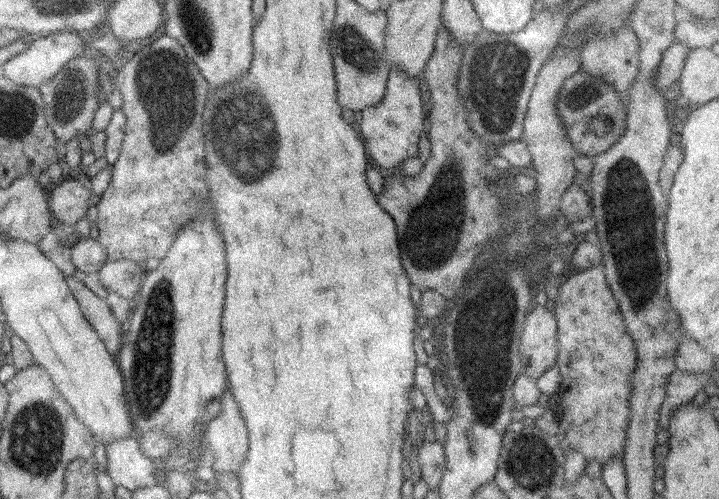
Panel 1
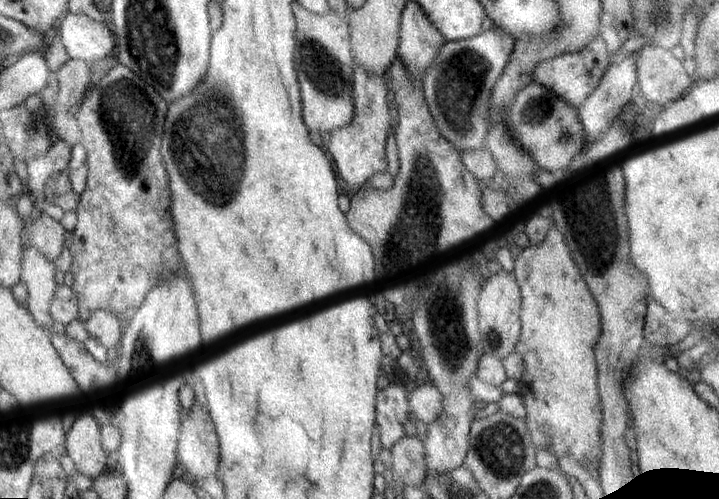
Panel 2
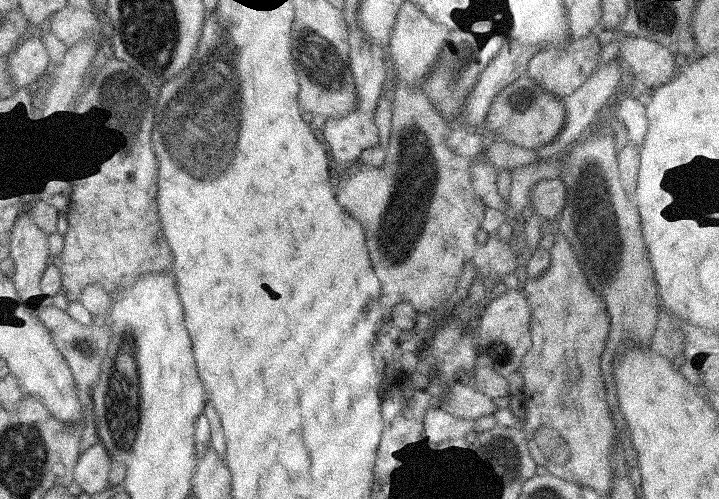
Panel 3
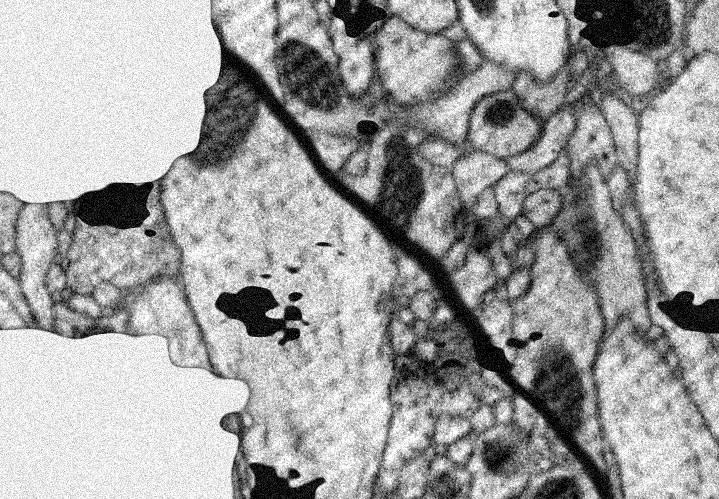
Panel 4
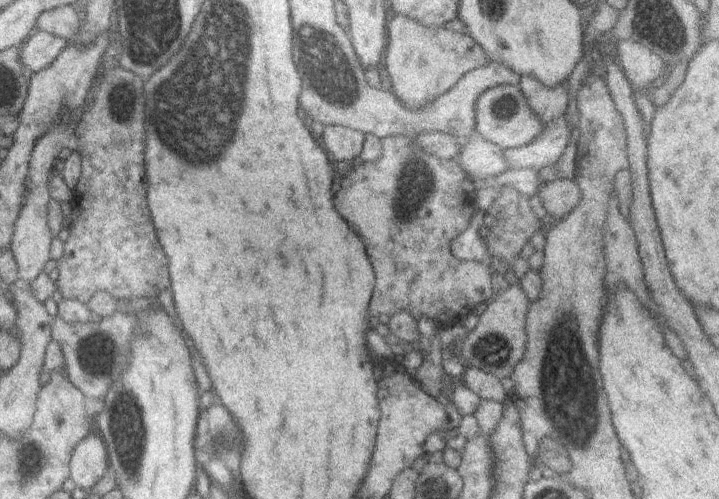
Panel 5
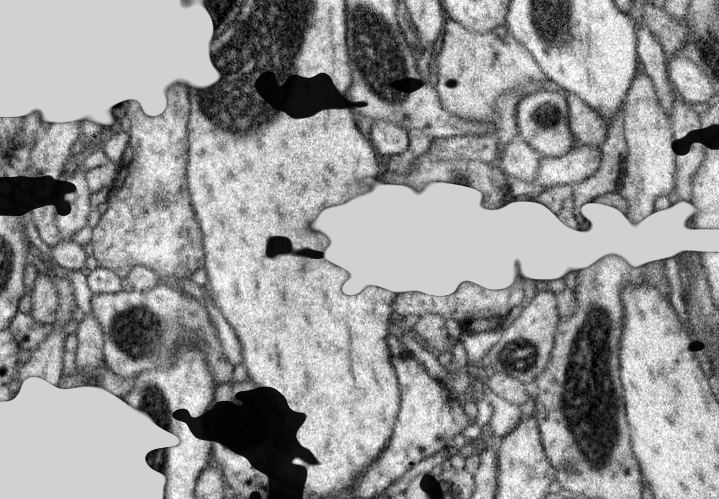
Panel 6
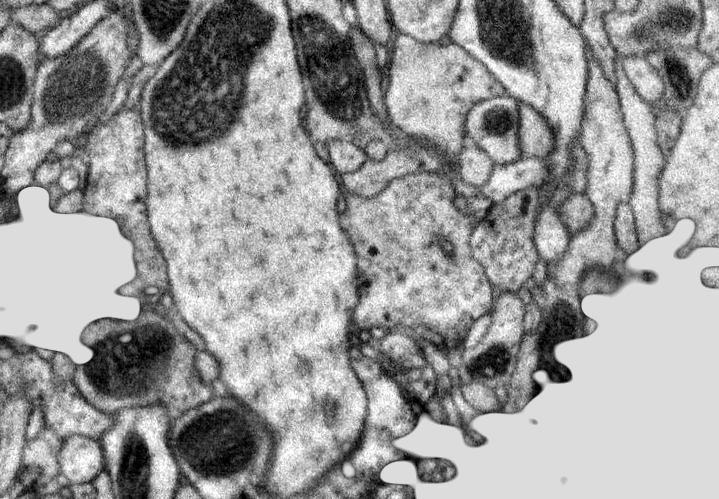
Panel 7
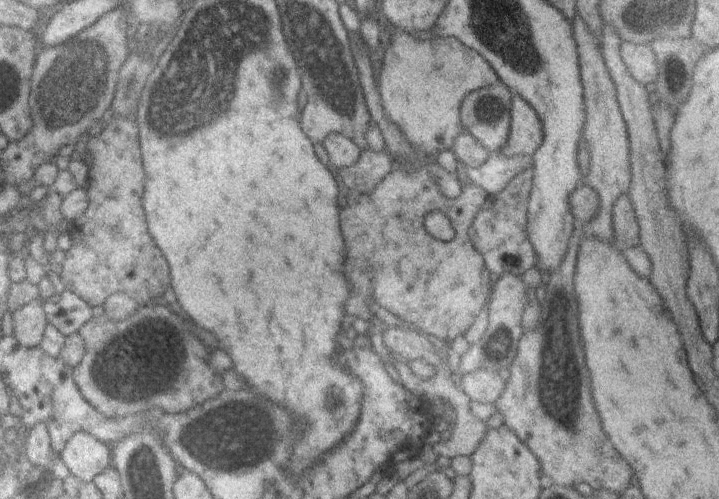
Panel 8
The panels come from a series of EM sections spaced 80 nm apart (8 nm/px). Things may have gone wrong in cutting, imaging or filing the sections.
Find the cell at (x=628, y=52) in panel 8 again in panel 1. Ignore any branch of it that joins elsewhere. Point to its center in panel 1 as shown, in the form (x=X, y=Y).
(x=706, y=77)

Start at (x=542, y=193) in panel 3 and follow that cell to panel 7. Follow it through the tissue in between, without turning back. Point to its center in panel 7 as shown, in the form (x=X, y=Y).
(x=577, y=213)

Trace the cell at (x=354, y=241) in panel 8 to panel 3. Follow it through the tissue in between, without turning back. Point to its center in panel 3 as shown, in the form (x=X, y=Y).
(x=419, y=212)

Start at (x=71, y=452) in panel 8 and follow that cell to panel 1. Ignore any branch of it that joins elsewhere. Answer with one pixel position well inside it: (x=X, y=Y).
(x=127, y=465)

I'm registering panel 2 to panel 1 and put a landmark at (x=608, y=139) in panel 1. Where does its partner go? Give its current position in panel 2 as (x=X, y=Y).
(x=577, y=151)

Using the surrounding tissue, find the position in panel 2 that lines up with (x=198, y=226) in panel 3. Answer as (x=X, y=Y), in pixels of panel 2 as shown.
(x=207, y=247)

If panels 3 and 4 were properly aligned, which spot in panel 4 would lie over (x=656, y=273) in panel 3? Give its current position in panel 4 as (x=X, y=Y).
(x=650, y=278)

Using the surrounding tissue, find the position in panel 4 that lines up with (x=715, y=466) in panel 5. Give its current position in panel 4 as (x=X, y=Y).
(x=701, y=477)

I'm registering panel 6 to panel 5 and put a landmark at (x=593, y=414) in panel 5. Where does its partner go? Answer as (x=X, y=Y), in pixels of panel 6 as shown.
(x=615, y=428)

